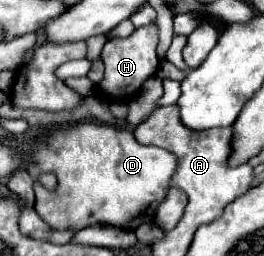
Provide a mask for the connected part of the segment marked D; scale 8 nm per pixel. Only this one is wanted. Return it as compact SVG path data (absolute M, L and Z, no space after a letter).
M75 122L67 128L53 130L41 142L35 142L33 154L29 162L25 162L27 172L37 178L43 172L53 172L57 176L57 188L45 190L39 182L35 182L35 212L55 230L71 230L79 232L87 226L105 224L117 226L125 230L135 230L143 222L137 218L145 216L149 208L157 210L159 202L169 192L169 182L177 170L175 156L169 150L157 146L143 146L133 138L131 128L115 128L111 124L99 122Z

